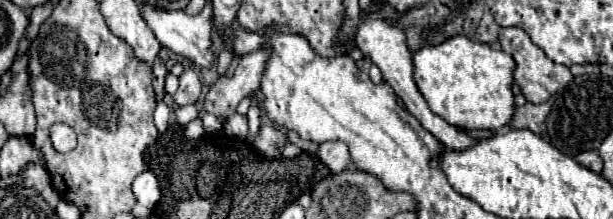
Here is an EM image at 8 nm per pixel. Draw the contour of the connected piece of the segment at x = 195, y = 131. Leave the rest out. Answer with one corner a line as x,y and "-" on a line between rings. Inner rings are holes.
195,119
191,121
187,127
185,127
185,135
189,139
201,139
205,135
205,127
203,127
203,121
201,119

